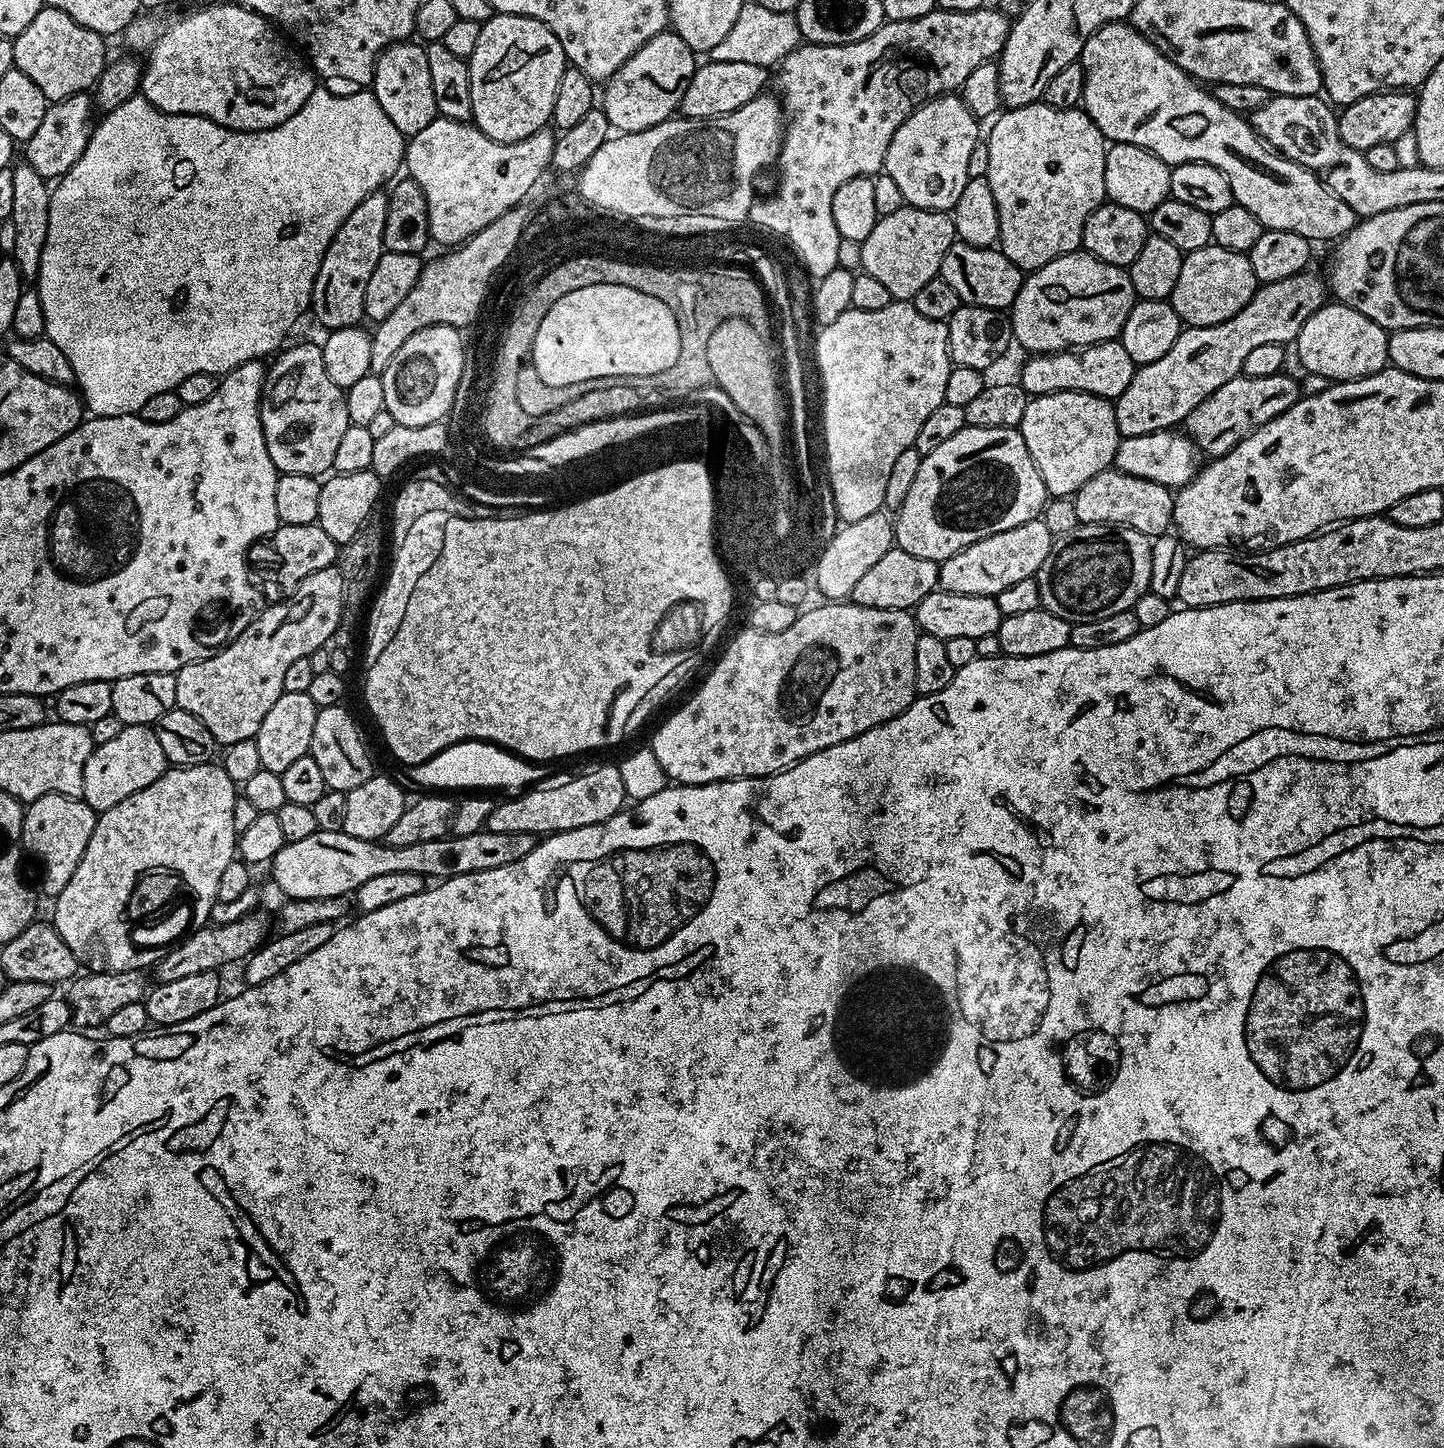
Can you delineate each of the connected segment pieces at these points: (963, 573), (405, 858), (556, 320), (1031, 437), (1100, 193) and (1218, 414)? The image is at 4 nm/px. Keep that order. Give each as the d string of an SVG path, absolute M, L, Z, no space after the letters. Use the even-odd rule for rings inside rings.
M1042 518L1022 522L1022 526L1014 526L1014 530L1002 530L1002 534L982 538L940 564L939 587L954 594L997 596L1006 590L1006 586L1014 586L1014 582L1036 575L1042 562L1046 562L1046 554L1050 554L1053 539Z
M317 830L299 842L285 842L272 860L270 871L273 882L285 892L287 899L334 898L355 893L362 882L370 882L370 878L398 874L398 870L414 870L425 878L433 876L436 882L482 870L498 870L498 866L510 866L510 862L526 858L537 843L537 837L530 834L494 834L485 830L461 836L449 834L430 842L417 842L415 846L395 848L383 842L354 838L343 831Z
M582 286L582 290L570 290L566 298L558 298L542 318L534 338L530 367L538 370L538 378L546 386L554 387L607 375L658 374L681 359L680 335L682 329L676 315L658 298L630 290L630 286Z
M1045 392L1042 396L1031 397L1026 406L1026 414L1022 414L1022 422L1019 426L1022 438L1026 442L1026 450L1030 450L1030 458L1034 458L1034 462L1038 466L1038 470L1042 474L1042 482L1048 487L1049 497L1058 496L1075 497L1076 492L1085 484L1090 482L1090 478L1094 478L1094 474L1109 471L1113 467L1116 459L1116 451L1122 439L1118 430L1118 418L1116 417L1116 406L1111 399L1095 396L1089 392Z
M1046 102L1001 111L991 124L992 129L986 132L989 146L987 178L998 206L1000 251L1021 270L1041 268L1054 258L1077 251L1083 245L1084 227L1090 214L1094 214L1094 210L1098 210L1106 200L1106 154L1109 145L1102 130L1098 130L1087 112L1079 107L1055 108Z
M1278 371L1269 376L1241 374L1230 378L1226 386L1218 386L1210 398L1190 410L1182 425L1183 431L1201 453L1209 452L1207 455L1212 458L1224 455L1242 438L1299 402L1302 395L1299 382L1284 375L1283 371Z

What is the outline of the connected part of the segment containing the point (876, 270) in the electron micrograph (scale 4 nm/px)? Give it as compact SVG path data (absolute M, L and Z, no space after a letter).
M905 206L877 219L874 230L860 245L860 268L870 278L878 278L897 301L908 302L926 282L940 276L946 254L956 239L956 227L949 213Z

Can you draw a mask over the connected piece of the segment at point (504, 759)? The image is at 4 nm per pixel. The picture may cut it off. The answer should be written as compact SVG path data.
M464 741L456 743L446 750L440 751L438 755L431 756L430 759L421 764L411 765L408 772L411 778L418 784L426 786L428 790L437 790L440 792L455 792L460 788L468 788L464 790L492 790L488 788L516 788L512 790L520 790L533 784L541 783L548 777L547 765L535 764L525 760L521 756L510 752L508 749L501 748L497 744L491 744L488 741Z

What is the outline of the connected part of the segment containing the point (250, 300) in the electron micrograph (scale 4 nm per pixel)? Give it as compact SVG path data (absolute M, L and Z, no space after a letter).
M317 86L298 114L261 132L239 132L215 124L205 116L163 112L142 94L131 96L112 112L103 113L102 119L101 124L99 121L93 127L86 150L82 150L82 158L78 158L51 189L50 226L38 277L42 314L46 318L44 336L66 354L76 375L75 387L93 417L139 414L154 394L173 391L183 380L190 378L190 374L214 374L223 378L246 362L271 357L285 343L283 340L299 322L300 315L309 311L320 264L342 222L350 218L354 206L358 206L362 198L383 189L383 184L387 185L399 168L401 171L406 160L406 137L390 118L386 118L386 110L378 106L378 98L368 90L352 90L349 96L335 96L324 86Z

